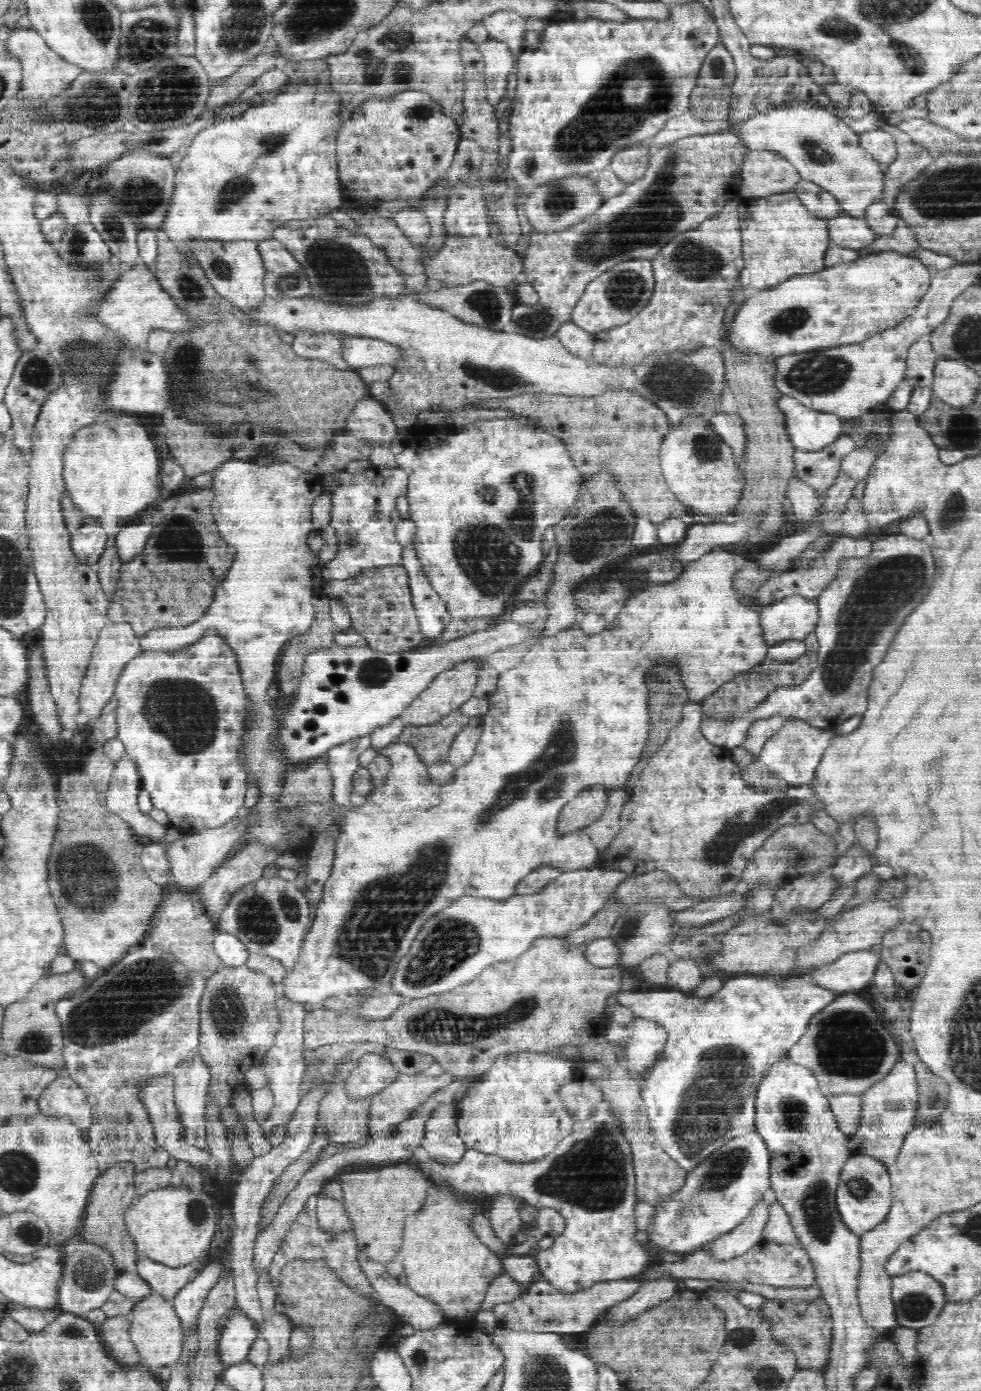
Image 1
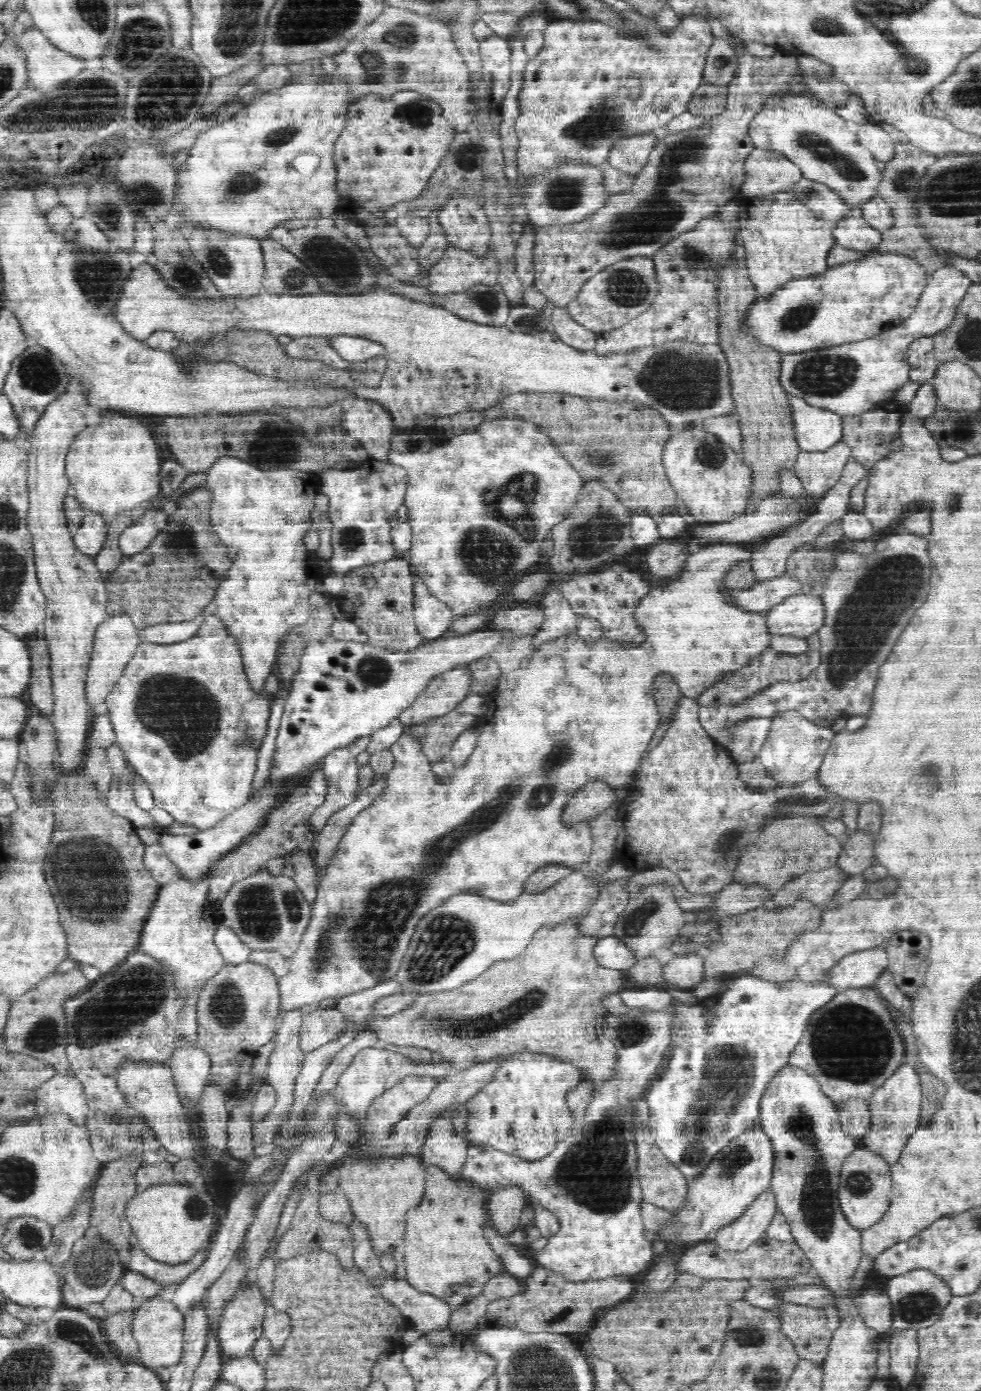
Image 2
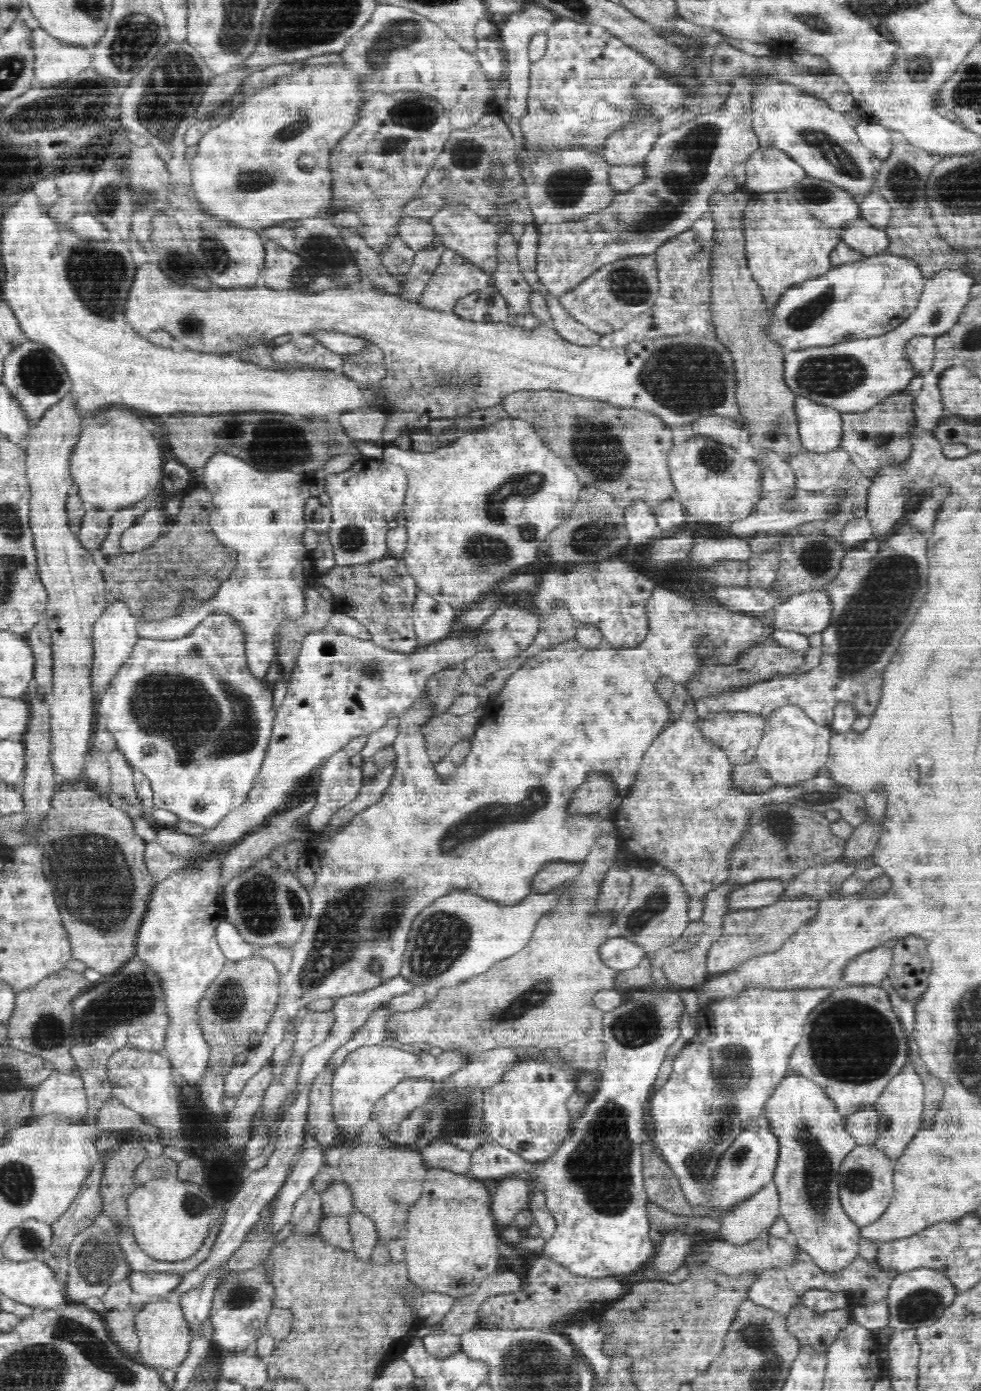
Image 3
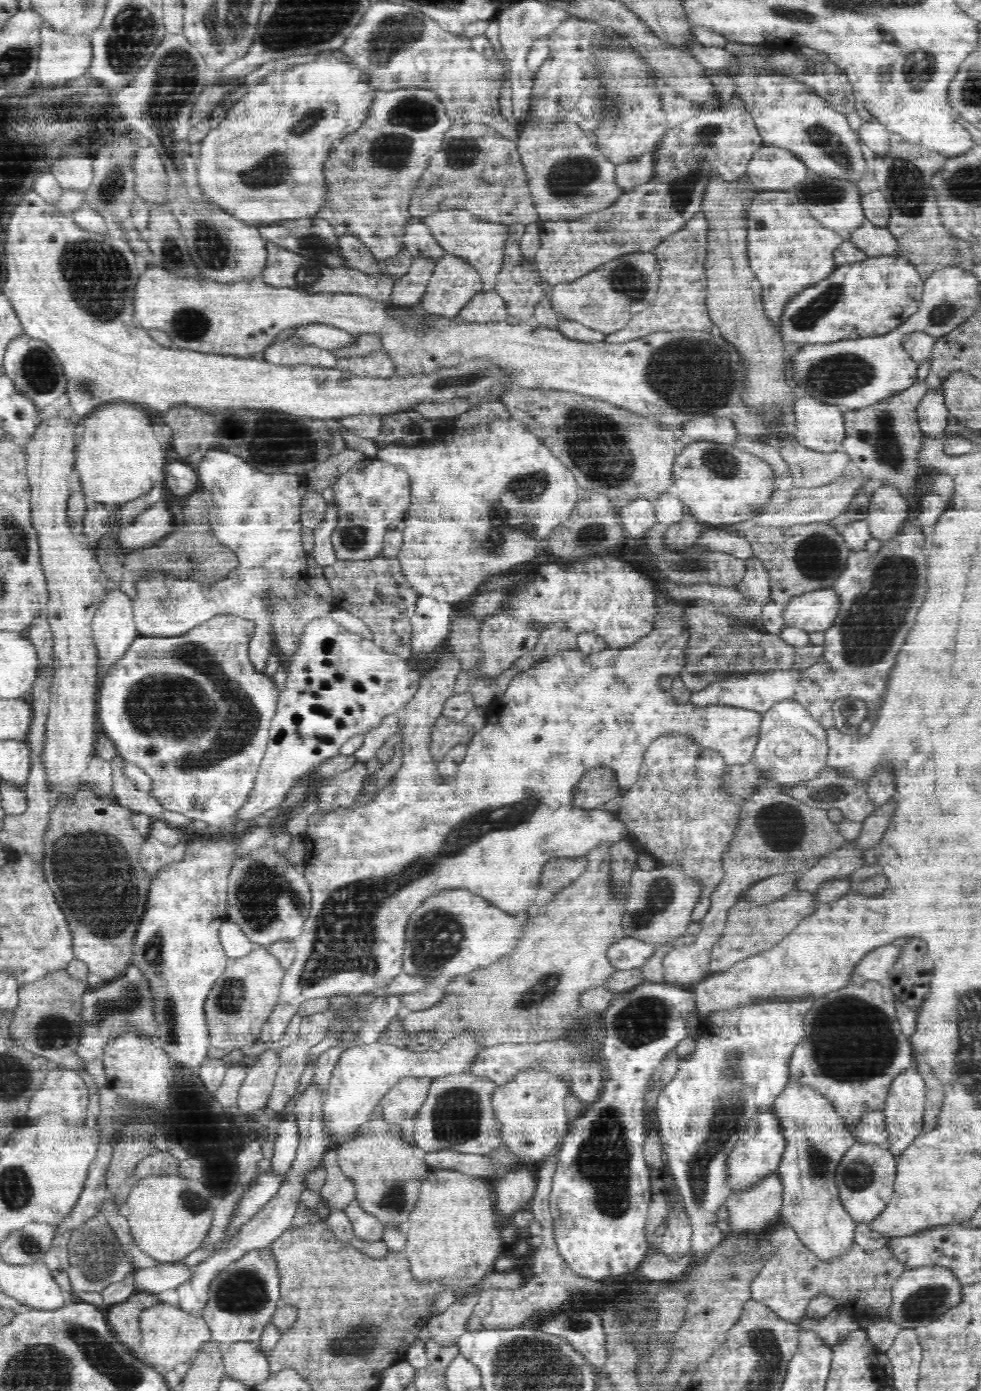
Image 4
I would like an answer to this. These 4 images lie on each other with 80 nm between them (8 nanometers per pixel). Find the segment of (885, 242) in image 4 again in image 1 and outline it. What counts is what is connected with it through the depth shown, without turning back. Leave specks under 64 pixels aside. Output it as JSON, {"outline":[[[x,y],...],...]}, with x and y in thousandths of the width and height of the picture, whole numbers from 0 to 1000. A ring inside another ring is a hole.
{"outline":[[[863,154],[845,159],[845,165],[848,175],[872,180],[883,180],[897,169],[887,164],[882,156],[872,157]]]}

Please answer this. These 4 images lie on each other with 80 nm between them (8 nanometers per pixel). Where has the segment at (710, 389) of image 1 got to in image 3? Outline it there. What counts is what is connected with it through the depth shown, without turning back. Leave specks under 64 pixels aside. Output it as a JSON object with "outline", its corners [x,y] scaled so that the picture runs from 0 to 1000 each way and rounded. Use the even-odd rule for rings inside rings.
{"outline":[[[151,187],[141,192],[139,201],[129,219],[129,229],[139,239],[150,240],[165,237],[175,241],[181,250],[190,250],[223,255],[245,254],[261,250],[265,247],[277,248],[281,242],[298,239],[302,242],[331,236],[345,237],[382,246],[389,252],[396,269],[386,274],[397,283],[406,283],[401,289],[404,295],[422,295],[436,298],[439,301],[465,301],[486,293],[512,290],[518,283],[530,280],[573,281],[599,287],[620,289],[635,294],[661,296],[681,306],[701,306],[716,299],[734,299],[748,302],[752,308],[764,307],[762,303],[751,290],[749,280],[752,272],[750,262],[742,249],[730,242],[687,240],[669,242],[638,248],[611,247],[601,249],[577,244],[562,233],[550,233],[540,238],[523,235],[517,231],[481,231],[461,226],[434,223],[428,219],[418,219],[404,212],[387,209],[359,208],[334,208],[332,210],[315,211],[309,208],[281,208],[263,203],[259,206],[202,207],[181,203],[163,194],[158,187]],[[488,267],[486,275],[442,280],[440,275],[449,270],[475,272]]]}

